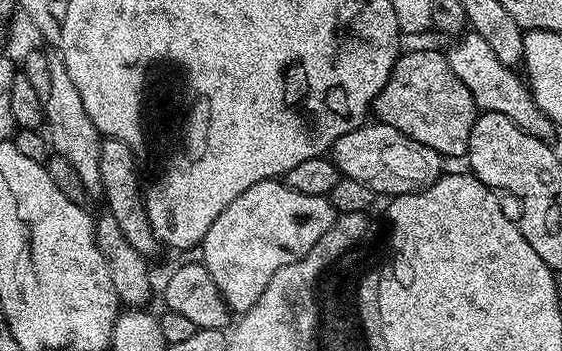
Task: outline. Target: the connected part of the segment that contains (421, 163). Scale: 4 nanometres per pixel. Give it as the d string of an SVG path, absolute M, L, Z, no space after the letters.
M366 123L343 135L334 143L331 159L342 177L359 179L359 183L366 185L374 195L386 193L389 199L418 193L443 176L441 154L431 147L423 147L423 143L415 143L415 139L403 135L403 131L380 123Z

